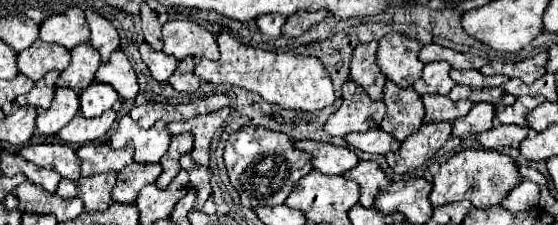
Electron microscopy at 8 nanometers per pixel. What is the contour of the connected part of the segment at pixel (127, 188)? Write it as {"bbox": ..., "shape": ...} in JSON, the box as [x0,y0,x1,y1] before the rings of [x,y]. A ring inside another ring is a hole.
{"bbox":[112,163,162,203],"shape":[[[132,163],[128,165],[128,169],[122,169],[118,173],[116,185],[112,189],[112,201],[116,203],[134,203],[140,189],[146,187],[148,183],[154,183],[158,179],[158,175],[162,173],[162,167],[156,165],[140,165],[140,163]]]}

